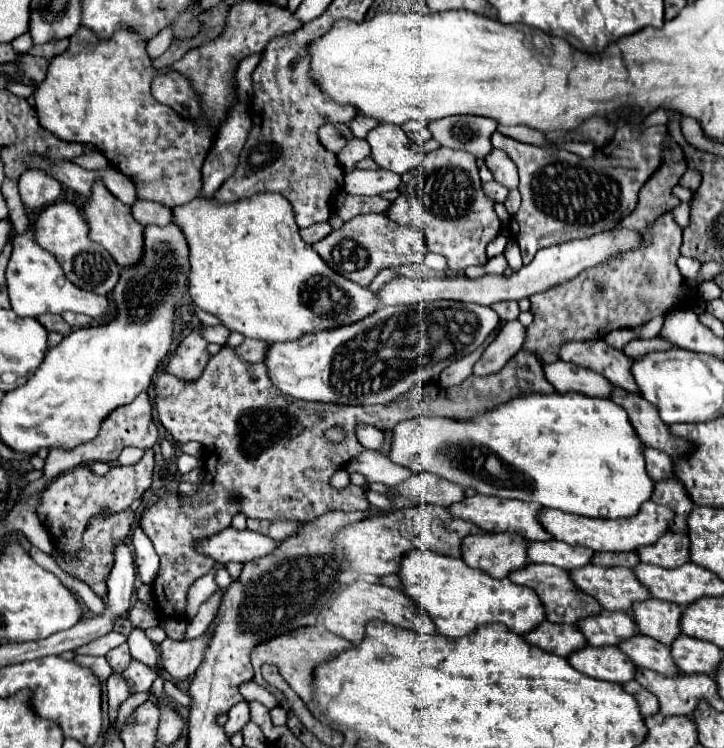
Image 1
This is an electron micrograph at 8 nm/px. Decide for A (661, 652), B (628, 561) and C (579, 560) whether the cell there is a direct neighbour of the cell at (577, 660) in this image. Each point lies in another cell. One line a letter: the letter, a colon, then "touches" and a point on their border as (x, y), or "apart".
A: touches (627, 655)
B: apart
C: apart

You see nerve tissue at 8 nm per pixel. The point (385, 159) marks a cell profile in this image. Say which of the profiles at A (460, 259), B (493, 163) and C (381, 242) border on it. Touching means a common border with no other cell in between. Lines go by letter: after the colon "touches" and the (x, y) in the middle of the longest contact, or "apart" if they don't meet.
A: touches (412, 168)
B: apart
C: apart

